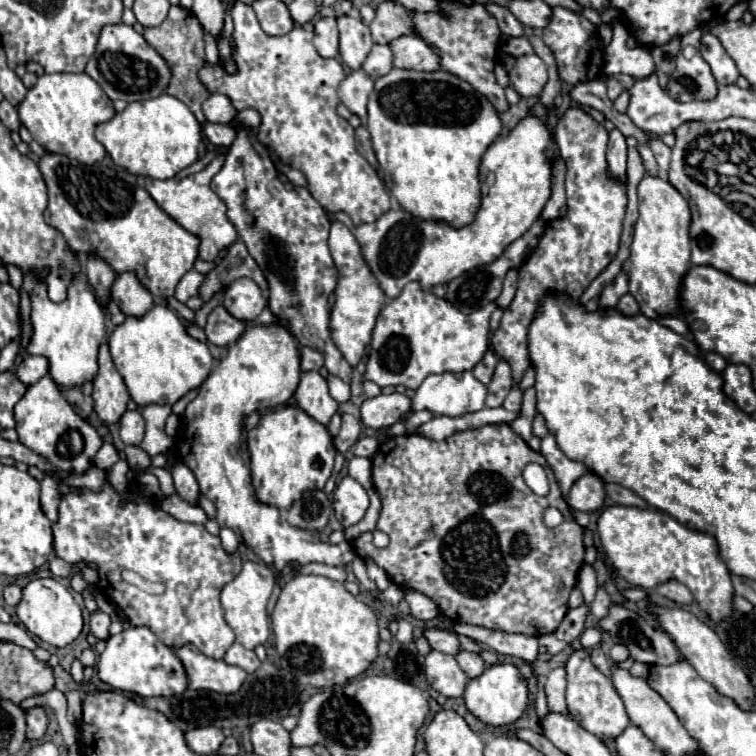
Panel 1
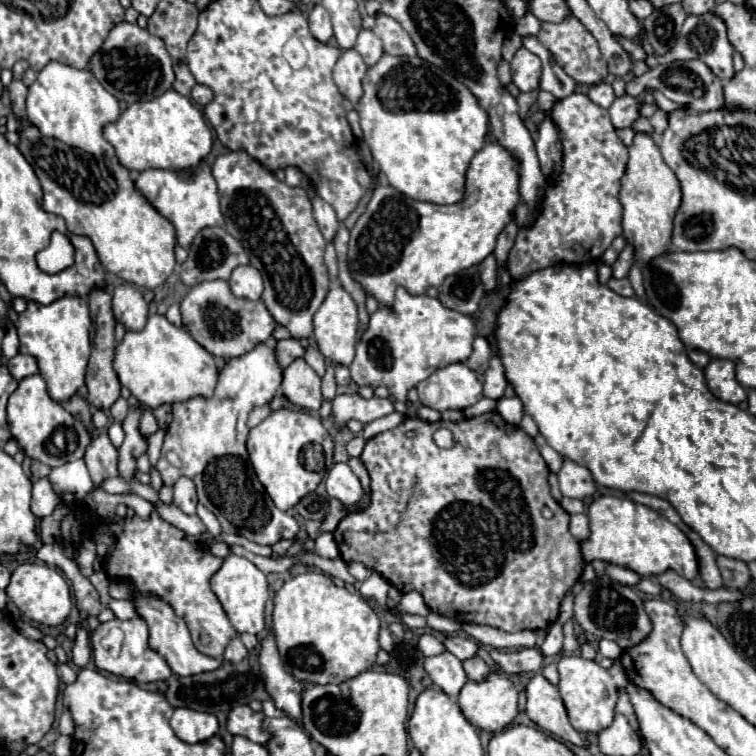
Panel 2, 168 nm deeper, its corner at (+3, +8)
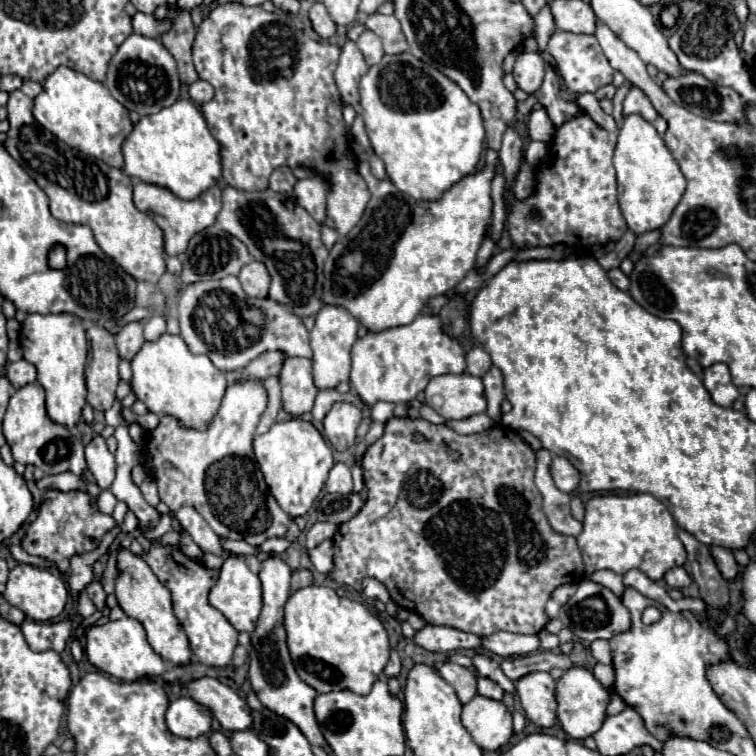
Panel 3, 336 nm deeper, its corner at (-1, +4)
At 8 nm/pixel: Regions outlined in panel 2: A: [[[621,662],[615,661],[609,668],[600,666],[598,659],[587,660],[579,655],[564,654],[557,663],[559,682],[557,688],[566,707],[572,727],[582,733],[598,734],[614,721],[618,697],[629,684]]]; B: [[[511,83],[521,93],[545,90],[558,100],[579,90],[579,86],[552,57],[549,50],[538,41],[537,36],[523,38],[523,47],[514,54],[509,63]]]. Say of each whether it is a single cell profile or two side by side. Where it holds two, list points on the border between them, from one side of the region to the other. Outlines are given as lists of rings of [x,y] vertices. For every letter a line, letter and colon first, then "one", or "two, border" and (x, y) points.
A: one
B: two, border (523, 47), (535, 53), (542, 63), (539, 88)

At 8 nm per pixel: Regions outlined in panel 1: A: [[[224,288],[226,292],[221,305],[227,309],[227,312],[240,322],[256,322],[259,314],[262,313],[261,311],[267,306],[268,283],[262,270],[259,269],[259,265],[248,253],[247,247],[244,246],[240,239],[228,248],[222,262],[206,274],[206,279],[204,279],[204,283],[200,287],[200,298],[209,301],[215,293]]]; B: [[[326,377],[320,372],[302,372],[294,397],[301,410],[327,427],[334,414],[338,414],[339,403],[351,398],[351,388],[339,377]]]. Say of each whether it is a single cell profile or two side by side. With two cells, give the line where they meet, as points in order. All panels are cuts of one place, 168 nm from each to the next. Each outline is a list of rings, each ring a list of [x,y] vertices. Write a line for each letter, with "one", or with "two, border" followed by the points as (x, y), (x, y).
A: two, border (225, 288), (239, 276), (246, 276), (255, 282), (265, 297)
B: two, border (326, 378), (328, 393), (338, 403)

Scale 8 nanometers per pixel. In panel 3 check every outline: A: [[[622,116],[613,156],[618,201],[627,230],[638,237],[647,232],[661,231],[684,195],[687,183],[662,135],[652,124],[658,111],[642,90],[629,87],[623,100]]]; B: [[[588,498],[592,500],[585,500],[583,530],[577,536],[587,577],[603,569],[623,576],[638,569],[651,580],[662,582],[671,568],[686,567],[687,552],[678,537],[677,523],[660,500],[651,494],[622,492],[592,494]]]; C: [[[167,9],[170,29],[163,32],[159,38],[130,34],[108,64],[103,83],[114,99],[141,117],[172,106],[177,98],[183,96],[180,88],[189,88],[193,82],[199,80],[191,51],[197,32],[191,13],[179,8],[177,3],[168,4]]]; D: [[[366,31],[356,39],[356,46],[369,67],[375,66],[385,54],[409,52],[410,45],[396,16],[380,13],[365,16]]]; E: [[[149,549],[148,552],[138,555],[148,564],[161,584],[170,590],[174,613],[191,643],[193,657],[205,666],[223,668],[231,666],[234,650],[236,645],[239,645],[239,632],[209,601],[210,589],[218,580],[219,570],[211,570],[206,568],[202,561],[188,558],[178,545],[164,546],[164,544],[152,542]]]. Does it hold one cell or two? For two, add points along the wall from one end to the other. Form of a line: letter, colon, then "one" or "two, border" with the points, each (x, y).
A: two, border (623, 117), (637, 113), (651, 123)
B: one
C: two, border (159, 38), (161, 44), (176, 63), (177, 76), (182, 86)
D: two, border (366, 29), (369, 29), (381, 41), (382, 49), (385, 53)
E: one

